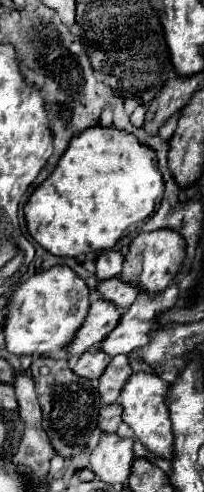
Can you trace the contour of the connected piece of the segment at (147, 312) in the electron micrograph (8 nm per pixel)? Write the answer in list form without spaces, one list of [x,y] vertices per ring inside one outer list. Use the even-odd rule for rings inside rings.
[[[171,284],[167,290],[159,292],[155,298],[141,292],[137,300],[121,314],[119,324],[109,332],[109,336],[101,342],[103,352],[109,356],[129,354],[133,348],[145,346],[149,342],[149,334],[157,328],[157,316],[163,310],[169,310],[179,300],[179,288]]]

